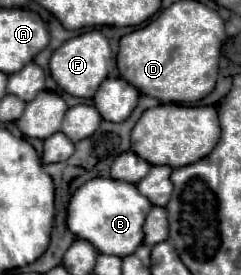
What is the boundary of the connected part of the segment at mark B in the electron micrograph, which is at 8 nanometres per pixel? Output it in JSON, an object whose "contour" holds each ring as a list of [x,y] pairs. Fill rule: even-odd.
{"contour":[[[93,178],[79,186],[67,206],[67,228],[79,240],[87,240],[101,254],[125,258],[143,244],[143,224],[151,202],[133,184],[113,178]]]}

